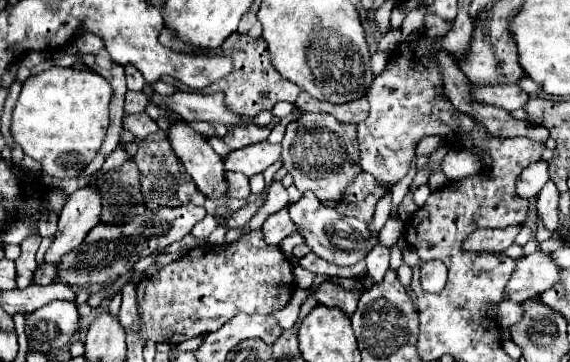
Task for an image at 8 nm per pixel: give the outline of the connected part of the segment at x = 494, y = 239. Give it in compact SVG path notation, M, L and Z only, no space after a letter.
M511 225L505 229L477 229L475 233L471 233L471 237L467 237L463 249L501 253L513 245L519 229L521 225Z

